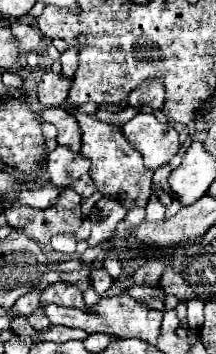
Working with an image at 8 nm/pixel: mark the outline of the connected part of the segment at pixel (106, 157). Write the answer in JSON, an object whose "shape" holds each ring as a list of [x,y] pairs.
{"shape":[[[68,108],[82,128],[82,150],[80,154],[92,162],[90,178],[96,184],[96,190],[106,198],[120,202],[134,200],[137,206],[145,207],[152,195],[152,170],[148,170],[140,158],[140,152],[134,150],[122,130],[114,130],[110,124],[102,124],[94,114],[82,114],[74,108]]]}

